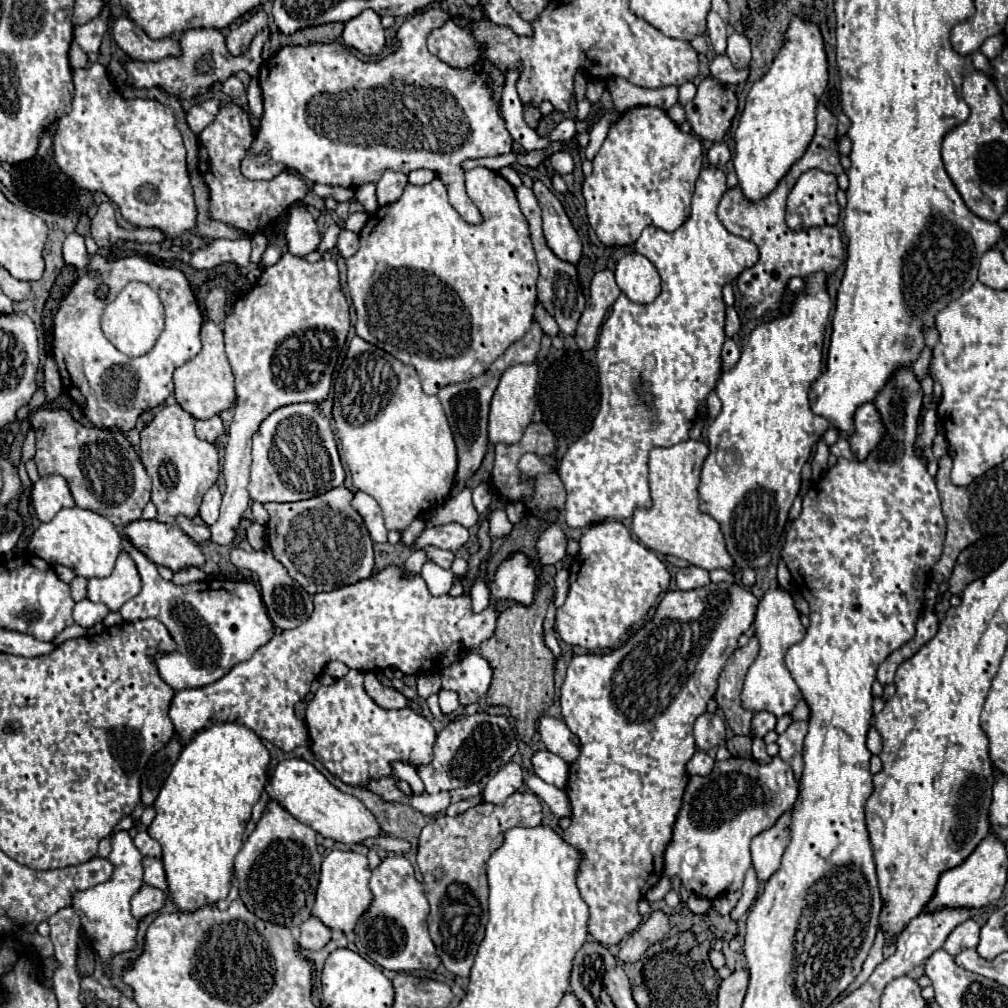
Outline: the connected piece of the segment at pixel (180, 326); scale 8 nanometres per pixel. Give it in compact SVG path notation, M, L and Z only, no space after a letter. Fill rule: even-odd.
M101 255L90 258L88 270L98 270L100 276L90 278L84 274L76 280L68 296L62 300L56 316L54 316L54 360L58 370L62 372L62 384L68 388L72 400L82 404L84 416L96 428L118 428L122 432L136 428L138 418L164 404L166 398L174 392L172 374L178 366L198 356L202 350L200 342L200 326L204 322L202 312L198 308L196 296L190 288L186 276L176 268L166 268L155 264L141 255L133 255L109 261ZM108 280L108 288L104 284L96 284L88 292L120 292L132 280L148 284L158 292L162 304L166 304L166 326L154 348L138 358L130 358L122 354L116 346L108 342L108 338L100 330L100 310L102 302L94 302L88 292L82 292L82 282L102 282Z

